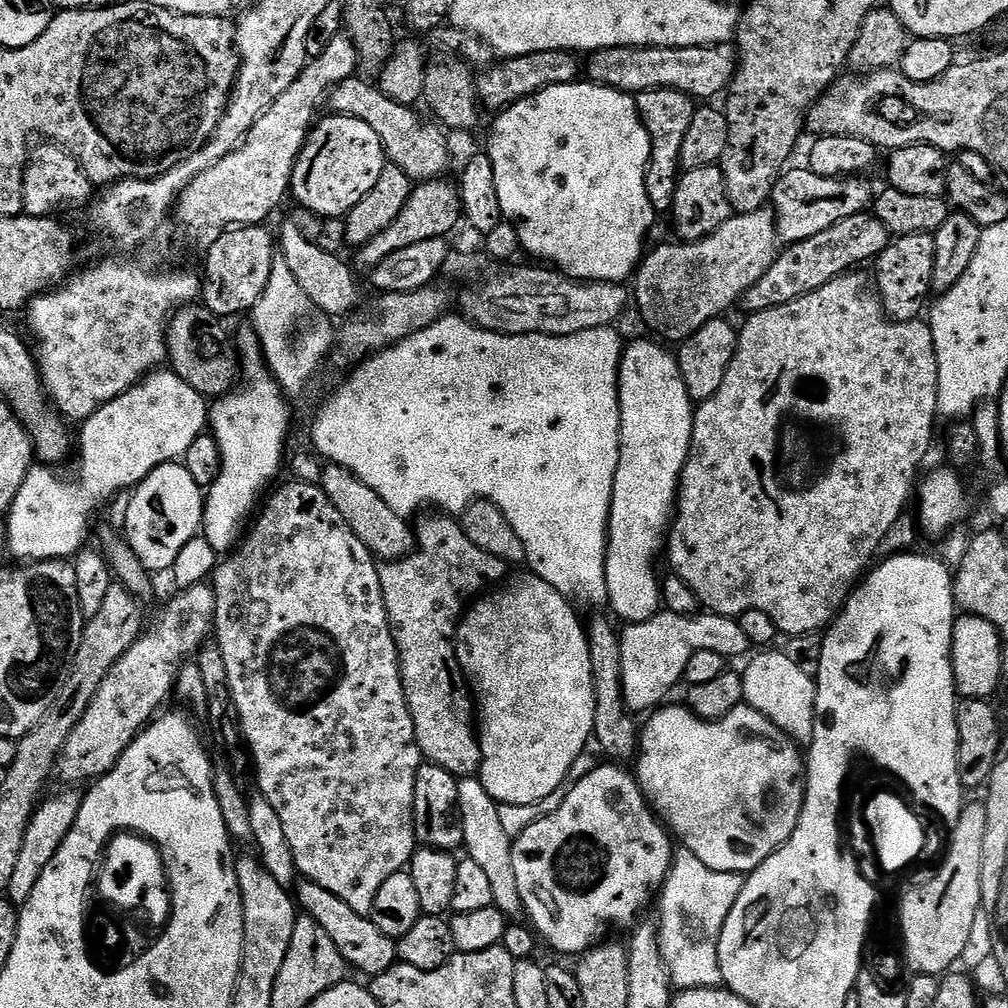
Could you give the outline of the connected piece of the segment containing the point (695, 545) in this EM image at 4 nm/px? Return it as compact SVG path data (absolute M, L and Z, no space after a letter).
M845 274L834 278L818 290L814 290L802 298L794 298L794 302L786 302L786 306L774 306L770 310L751 313L745 319L748 321L745 322L744 329L742 327L739 329L736 353L730 362L730 370L726 370L726 379L722 382L722 390L718 390L718 394L714 394L714 398L699 401L698 407L695 409L692 418L690 451L688 451L688 457L686 458L686 466L680 475L680 490L676 494L676 511L666 537L666 549L668 548L668 560L672 563L671 571L682 582L686 582L686 586L690 586L690 590L694 590L694 594L700 600L701 605L709 613L739 618L746 610L762 610L762 614L770 614L770 618L774 618L777 629L783 635L785 632L788 636L804 636L807 632L818 631L819 628L821 630L827 629L832 621L840 615L841 608L848 601L848 597L852 595L852 589L860 583L862 577L869 571L870 565L873 563L872 555L875 557L879 553L882 538L886 538L886 534L890 534L890 526L894 526L894 522L898 522L901 516L905 515L907 508L904 507L907 506L908 499L911 496L913 499L914 489L918 484L916 468L923 466L924 459L927 458L928 451L932 448L932 431L936 428L936 420L938 421L936 410L938 406L938 358L934 350L932 326L931 323L925 322L923 319L892 319L885 312L884 305L881 304L879 295L874 291L869 277L867 280L864 276L856 275Z

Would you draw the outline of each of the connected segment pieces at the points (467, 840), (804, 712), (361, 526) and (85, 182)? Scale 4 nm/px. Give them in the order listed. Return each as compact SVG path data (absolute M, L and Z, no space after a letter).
M463 777L460 780L458 802L464 831L463 851L467 859L482 866L490 882L490 891L494 894L495 908L509 918L519 917L524 911L524 903L518 894L518 880L514 878L513 837L508 836L502 826L501 816L498 815L500 805L494 798L490 798L489 792L477 777Z
M776 650L757 651L757 656L753 655L747 661L749 664L742 668L744 704L774 722L774 726L781 728L797 745L807 746L814 738L816 681L813 673L807 672L798 661L791 660L784 652L772 651Z
M331 462L325 463L322 483L325 494L334 502L334 510L346 518L346 526L372 551L373 556L384 562L403 560L416 551L416 533L413 525L405 517L400 516L366 482L362 482L348 468Z
M40 142L31 149L28 165L24 171L24 185L22 186L23 215L55 217L56 212L63 208L87 209L93 203L94 186L90 178L86 178L86 170L60 144L55 142Z

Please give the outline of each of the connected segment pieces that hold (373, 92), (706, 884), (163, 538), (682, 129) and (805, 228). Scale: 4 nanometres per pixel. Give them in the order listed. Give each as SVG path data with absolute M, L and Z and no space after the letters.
M355 75L343 80L330 93L330 108L333 113L369 124L382 142L385 161L398 166L398 170L406 170L412 181L439 180L447 173L444 171L452 160L452 152L444 137L445 129L431 119L423 120L415 107L394 102L371 79Z
M680 850L673 855L672 868L668 871L668 876L664 879L664 887L658 896L658 904L660 900L660 920L658 919L658 931L660 933L660 949L662 950L662 958L668 967L668 973L672 976L672 983L677 989L685 988L718 988L724 983L722 974L720 973L720 963L718 962L718 942L722 938L722 926L726 926L726 918L730 914L730 910L734 906L734 902L738 902L738 894L742 894L744 889L745 877L739 872L715 872L710 870L710 866L706 866L706 862L698 862L698 858L694 853L687 850Z
M173 462L154 469L141 484L136 485L128 498L128 509L124 512L124 532L122 528L123 539L128 541L134 554L138 554L142 566L149 573L167 573L174 566L182 546L186 546L186 542L193 540L201 531L205 489L200 488L194 478L190 478L190 470L186 470L183 463Z
M655 88L649 92L637 92L634 96L640 121L648 131L650 138L650 158L648 169L644 175L646 194L650 198L650 206L658 214L672 211L674 194L678 190L678 182L682 175L680 159L682 158L682 142L686 139L686 130L690 127L690 118L694 118L698 107L697 101L684 92L669 88Z
M807 166L789 167L774 186L770 207L776 213L776 232L785 245L797 244L813 234L834 226L842 218L850 218L856 212L869 211L874 191L868 178L859 175L837 178L823 176Z

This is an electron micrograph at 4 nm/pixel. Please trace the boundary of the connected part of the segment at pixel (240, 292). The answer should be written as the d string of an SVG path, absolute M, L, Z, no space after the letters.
M245 224L221 232L218 242L207 248L202 271L202 304L215 316L229 318L251 313L252 307L262 298L266 282L270 282L270 270L274 270L274 258L278 244L267 232L264 224Z

